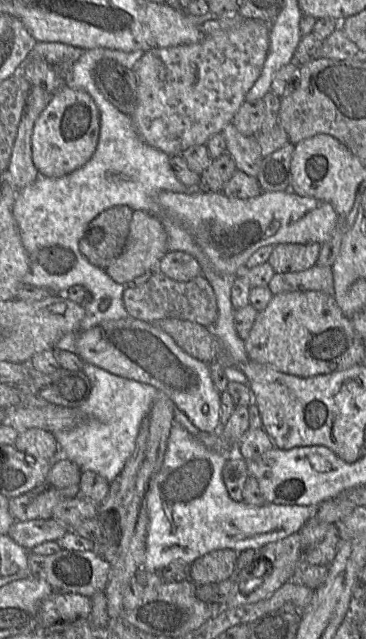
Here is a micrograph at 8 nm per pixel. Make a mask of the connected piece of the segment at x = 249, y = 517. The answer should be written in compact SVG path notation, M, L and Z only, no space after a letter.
M173 422L162 466L147 492L149 528L143 569L155 572L174 561L191 564L217 549L230 548L237 552L259 549L298 532L315 514L318 506L275 503L255 506L232 500L222 478L226 460L226 454L208 449L183 426Z

